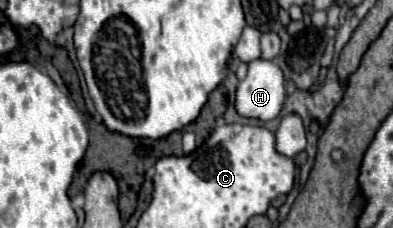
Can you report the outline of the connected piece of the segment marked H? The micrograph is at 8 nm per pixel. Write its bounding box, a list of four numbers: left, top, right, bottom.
[235,60,285,120]

